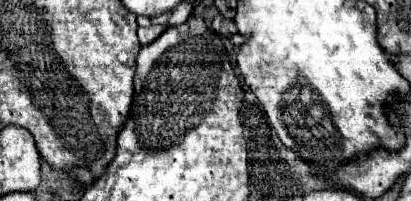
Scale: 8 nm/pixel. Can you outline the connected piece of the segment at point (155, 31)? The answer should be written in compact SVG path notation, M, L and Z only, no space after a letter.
M149 25L149 27L139 27L137 35L139 35L141 45L147 45L147 43L155 41L163 31L165 31L165 27L163 27L163 25Z

